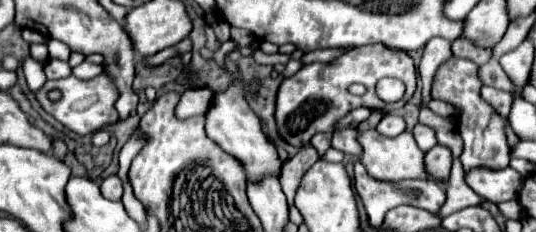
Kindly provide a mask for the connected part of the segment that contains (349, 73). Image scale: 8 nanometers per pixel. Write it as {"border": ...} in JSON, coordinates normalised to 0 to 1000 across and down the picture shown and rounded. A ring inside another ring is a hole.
{"border":[[[711,190],[662,207],[662,216],[644,224],[632,250],[625,250],[614,276],[595,276],[595,267],[573,276],[550,328],[528,345],[528,362],[521,371],[521,405],[517,405],[517,483],[513,483],[517,552],[539,621],[569,629],[584,578],[621,569],[621,534],[659,466],[688,457],[688,466],[707,466],[718,483],[726,483],[726,474],[737,483],[744,466],[752,466],[774,397],[774,353],[778,353],[778,310],[774,310],[774,284],[771,284],[771,259],[763,233],[729,224],[729,216],[715,207]],[[718,328],[744,336],[756,362],[752,431],[744,431],[737,448],[722,448],[703,414],[700,362]],[[655,362],[677,362],[685,379],[685,397],[677,414],[659,414],[659,405],[651,405]]]}

